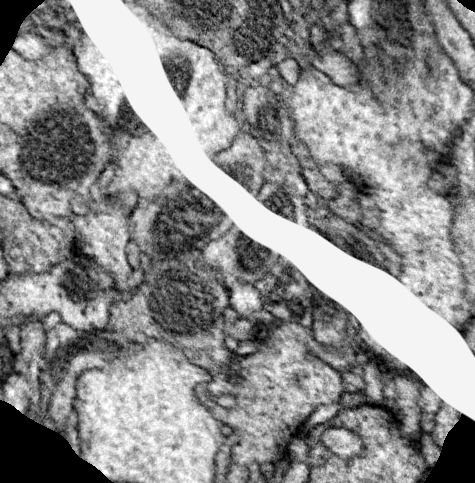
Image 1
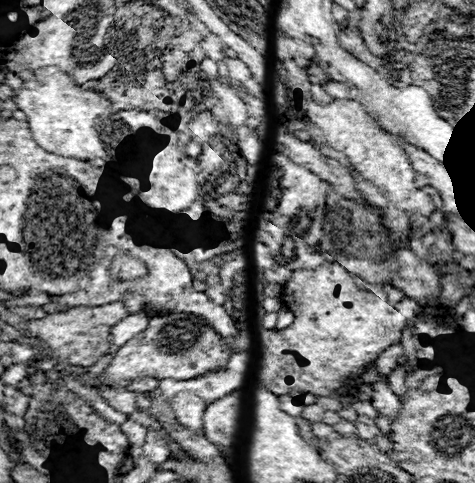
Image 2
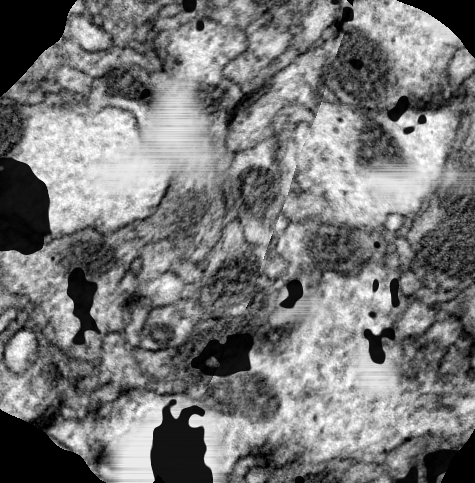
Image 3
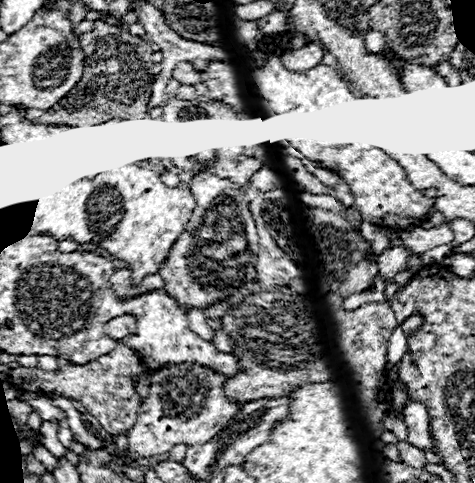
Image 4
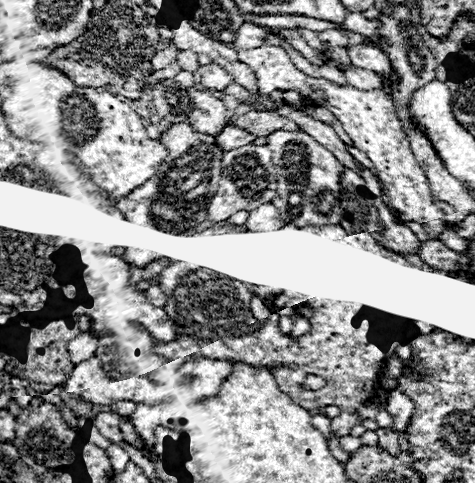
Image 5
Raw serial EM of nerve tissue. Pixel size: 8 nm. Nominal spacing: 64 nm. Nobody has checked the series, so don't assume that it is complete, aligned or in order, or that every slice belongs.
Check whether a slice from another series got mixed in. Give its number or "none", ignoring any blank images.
none

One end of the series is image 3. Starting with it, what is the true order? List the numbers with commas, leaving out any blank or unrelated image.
3, 1, 4, 5, 2

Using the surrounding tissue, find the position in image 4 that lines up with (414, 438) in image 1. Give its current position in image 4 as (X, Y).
(473, 268)

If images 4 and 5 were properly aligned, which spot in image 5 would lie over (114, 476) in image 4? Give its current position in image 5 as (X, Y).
(55, 434)

